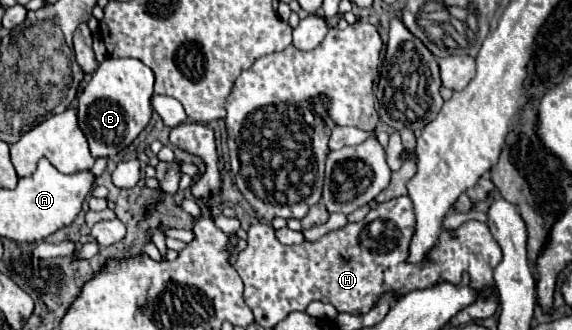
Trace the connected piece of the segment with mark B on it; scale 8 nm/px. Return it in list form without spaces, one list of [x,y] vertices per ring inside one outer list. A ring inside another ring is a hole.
[[[112,59],[100,63],[90,83],[78,99],[78,121],[94,157],[114,157],[122,153],[148,125],[152,107],[154,73],[138,59]]]

